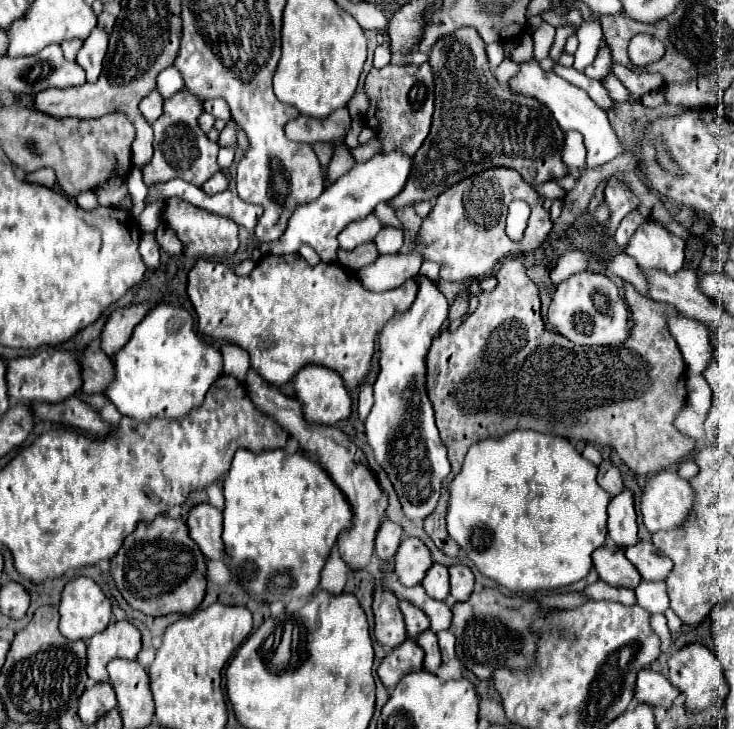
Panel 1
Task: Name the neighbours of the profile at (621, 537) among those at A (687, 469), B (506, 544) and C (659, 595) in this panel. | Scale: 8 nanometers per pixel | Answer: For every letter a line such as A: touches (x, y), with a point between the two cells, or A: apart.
A: apart
B: touches (607, 517)
C: apart

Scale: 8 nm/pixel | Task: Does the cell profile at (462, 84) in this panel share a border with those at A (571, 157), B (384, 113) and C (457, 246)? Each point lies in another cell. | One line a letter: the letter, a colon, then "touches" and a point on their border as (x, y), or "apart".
A: touches (561, 152)
B: touches (433, 107)
C: touches (484, 171)

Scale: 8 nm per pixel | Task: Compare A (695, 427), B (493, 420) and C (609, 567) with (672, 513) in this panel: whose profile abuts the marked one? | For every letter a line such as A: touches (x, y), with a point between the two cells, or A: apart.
A: apart
B: touches (661, 470)
C: apart

